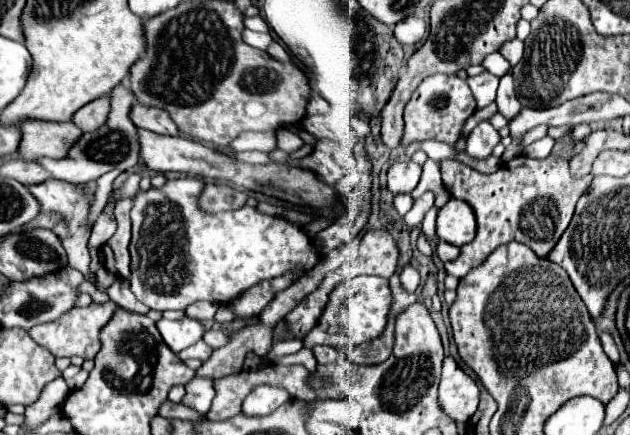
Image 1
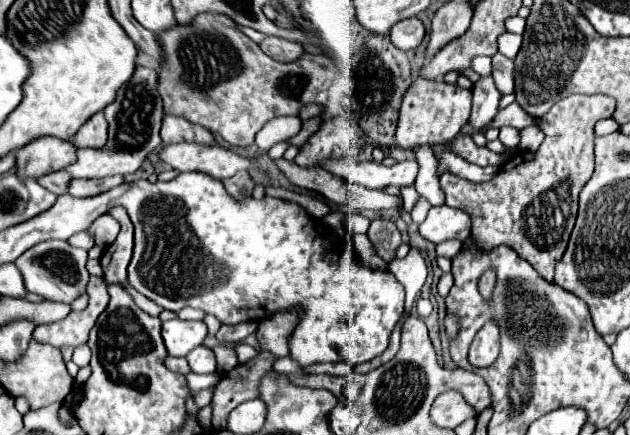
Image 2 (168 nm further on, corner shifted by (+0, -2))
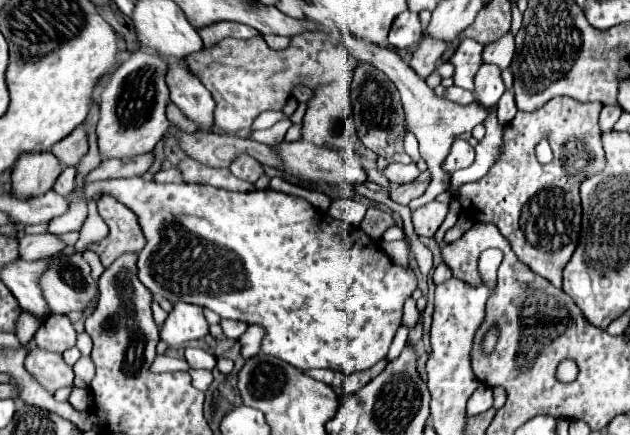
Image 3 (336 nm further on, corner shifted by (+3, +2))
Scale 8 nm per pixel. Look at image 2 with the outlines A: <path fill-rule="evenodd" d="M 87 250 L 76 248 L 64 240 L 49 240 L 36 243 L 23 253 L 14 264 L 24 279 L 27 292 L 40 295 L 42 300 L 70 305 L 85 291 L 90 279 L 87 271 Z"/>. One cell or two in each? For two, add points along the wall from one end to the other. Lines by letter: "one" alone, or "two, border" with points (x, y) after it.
A: one

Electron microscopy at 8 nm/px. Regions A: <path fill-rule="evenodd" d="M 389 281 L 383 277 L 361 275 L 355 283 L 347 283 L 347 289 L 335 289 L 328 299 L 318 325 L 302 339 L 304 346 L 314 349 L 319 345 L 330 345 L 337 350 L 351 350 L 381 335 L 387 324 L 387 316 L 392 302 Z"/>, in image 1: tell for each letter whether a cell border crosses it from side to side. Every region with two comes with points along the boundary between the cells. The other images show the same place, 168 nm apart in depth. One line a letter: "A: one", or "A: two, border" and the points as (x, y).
A: one

